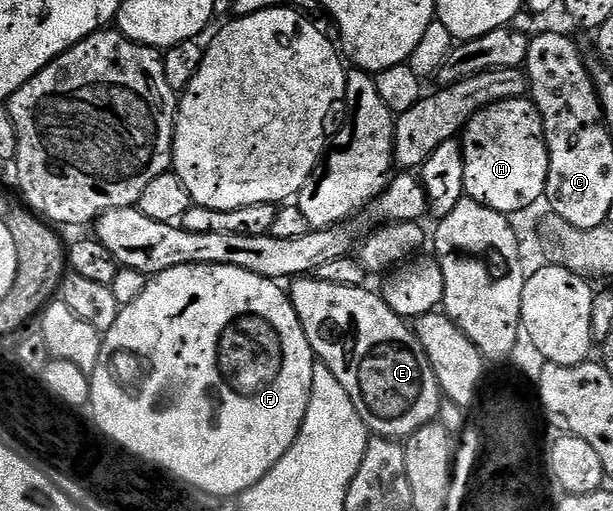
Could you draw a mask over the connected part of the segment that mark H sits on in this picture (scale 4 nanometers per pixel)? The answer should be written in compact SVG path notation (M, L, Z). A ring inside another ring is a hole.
M501 100L480 110L462 129L460 143L464 154L464 186L469 199L511 214L522 212L545 197L548 150L542 119L533 100Z

